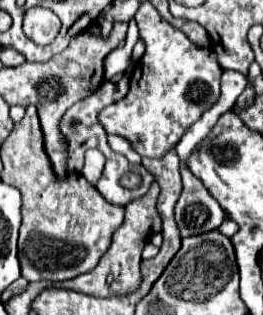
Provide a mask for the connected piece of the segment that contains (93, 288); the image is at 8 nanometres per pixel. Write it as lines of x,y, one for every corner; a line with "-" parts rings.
153,181
149,191
141,199
135,199
125,207
125,221
113,233
113,243
107,249
107,253
99,259
99,265
79,277
75,277
73,281
63,281
57,285
65,287
65,289
75,289
75,291
81,291
87,295
95,295
95,297
129,295
129,293
137,291
141,285
141,271
139,271
141,251
147,245
147,241
151,241
153,233
161,233
161,217
157,213
157,199
159,199
159,183

